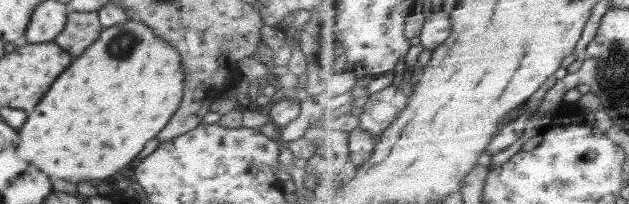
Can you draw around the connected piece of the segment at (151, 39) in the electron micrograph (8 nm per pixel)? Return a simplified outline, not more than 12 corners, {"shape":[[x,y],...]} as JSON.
{"shape":[[101,30],[21,129],[69,183],[111,177],[181,105],[179,52]]}

